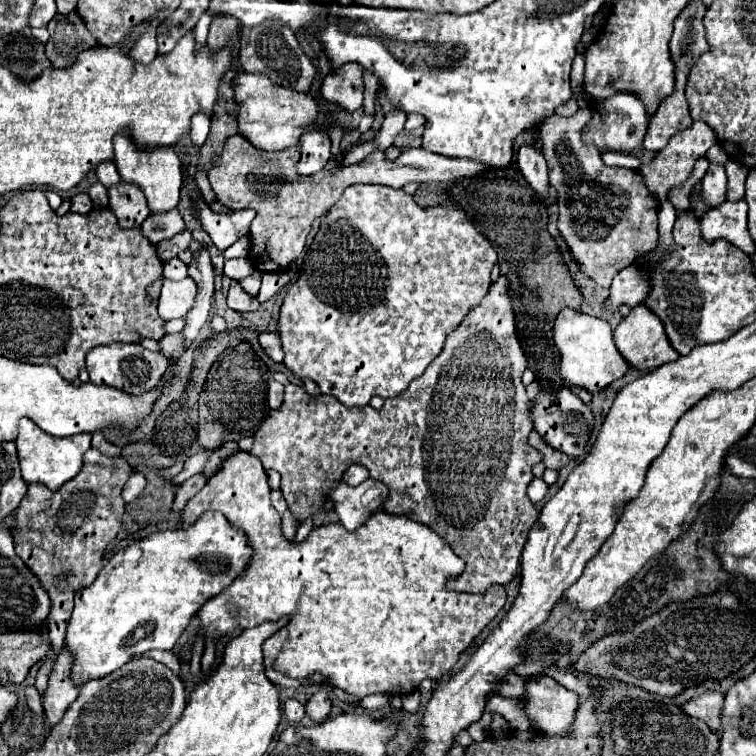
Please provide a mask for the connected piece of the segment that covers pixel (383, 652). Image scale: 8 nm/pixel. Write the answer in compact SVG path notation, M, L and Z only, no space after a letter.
M247 451L229 455L219 471L209 477L201 493L187 501L177 529L191 527L205 511L221 511L235 529L243 531L253 555L249 557L245 573L197 611L197 635L203 633L203 643L217 643L227 633L245 631L265 621L287 617L287 625L263 643L265 675L279 687L297 689L309 683L331 681L355 699L375 693L413 693L423 679L443 681L449 677L459 655L505 605L507 595L503 585L491 585L485 593L475 595L447 591L445 579L463 573L465 563L433 529L415 523L409 517L391 515L379 509L355 531L347 531L341 523L329 523L313 527L301 543L287 539L281 531L281 515L271 505L267 473L261 461Z

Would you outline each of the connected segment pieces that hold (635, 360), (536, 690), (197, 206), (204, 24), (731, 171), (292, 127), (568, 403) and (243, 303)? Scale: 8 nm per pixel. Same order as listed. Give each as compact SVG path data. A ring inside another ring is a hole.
M637 305L635 309L631 309L631 313L619 323L619 327L615 329L615 345L619 349L619 353L625 357L625 361L639 371L651 371L663 363L675 361L679 357L679 353L671 347L665 329L663 329L662 321L655 313L649 313L649 309L645 309L645 305Z
M535 675L527 677L525 695L519 703L533 727L539 727L543 733L561 735L569 731L579 705L579 695L567 691L549 675Z
M183 183L181 187L181 207L187 207L189 213L201 223L201 227L209 233L213 245L223 251L231 247L237 239L243 235L249 235L249 225L253 217L257 215L253 209L241 209L233 211L231 215L219 215L209 209L205 199L197 195L197 187L189 183Z
M205 11L199 19L199 23L195 25L195 39L197 39L197 45L203 45L205 39L207 39L207 31L209 31L209 23L211 23L211 17L209 17L209 11Z
M729 159L725 163L725 169L727 169L727 199L731 199L731 201L743 199L743 195L745 195L743 185L745 185L745 177L747 177L747 167Z
M241 73L235 79L235 95L241 105L237 121L241 135L251 141L255 147L273 151L273 149L287 149L297 145L299 137L305 129L319 117L321 109L311 93L301 93L295 89L285 89L265 75L255 73Z
M557 387L557 389L539 389L535 401L529 407L533 429L545 439L547 445L559 449L571 457L583 455L585 443L593 429L593 415L589 405L585 405L571 389Z
M237 281L231 283L229 287L229 295L227 295L227 305L233 309L233 311L239 311L239 313L245 313L245 311L255 311L257 309L257 297L245 293Z

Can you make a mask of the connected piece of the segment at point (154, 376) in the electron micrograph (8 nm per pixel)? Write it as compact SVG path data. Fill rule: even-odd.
M107 343L87 353L87 371L91 383L109 385L131 395L141 395L145 391L151 391L161 381L167 365L169 361L165 355L143 349L139 343Z

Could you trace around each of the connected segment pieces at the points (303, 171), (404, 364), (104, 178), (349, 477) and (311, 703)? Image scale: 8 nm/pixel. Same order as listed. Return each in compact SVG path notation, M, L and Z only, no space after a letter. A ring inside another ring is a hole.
M319 131L305 133L297 147L301 149L301 159L297 163L299 175L313 175L321 171L331 157L331 139Z
M351 185L343 191L343 197L329 209L329 213L323 217L323 223L303 259L301 275L297 283L291 285L283 299L283 309L279 315L277 331L281 333L281 345L285 353L285 367L291 369L297 377L311 377L323 395L337 397L343 405L367 405L373 395L379 395L383 399L397 397L403 393L409 383L419 377L425 367L441 353L441 347L445 343L445 337L463 321L465 313L479 305L483 299L483 293L487 293L491 283L491 267L497 261L497 253L491 247L491 243L477 231L477 227L467 219L467 215L453 203L439 205L439 207L419 207L411 195L405 195L401 189L385 187L385 185Z
M109 161L109 163L101 163L101 165L95 169L95 173L97 173L99 181L101 181L107 189L115 187L117 181L121 181L121 177L119 177L119 173L117 173L113 161Z
M349 465L349 469L343 473L343 481L345 483L349 483L349 485L359 485L361 481L365 481L369 477L369 473L367 473L367 469L365 467L361 467L361 465Z
M321 683L319 691L313 693L313 697L307 701L305 709L307 709L307 715L309 715L313 721L323 721L323 719L329 715L329 711L331 711L329 693L331 693L331 685L329 685L329 683Z

